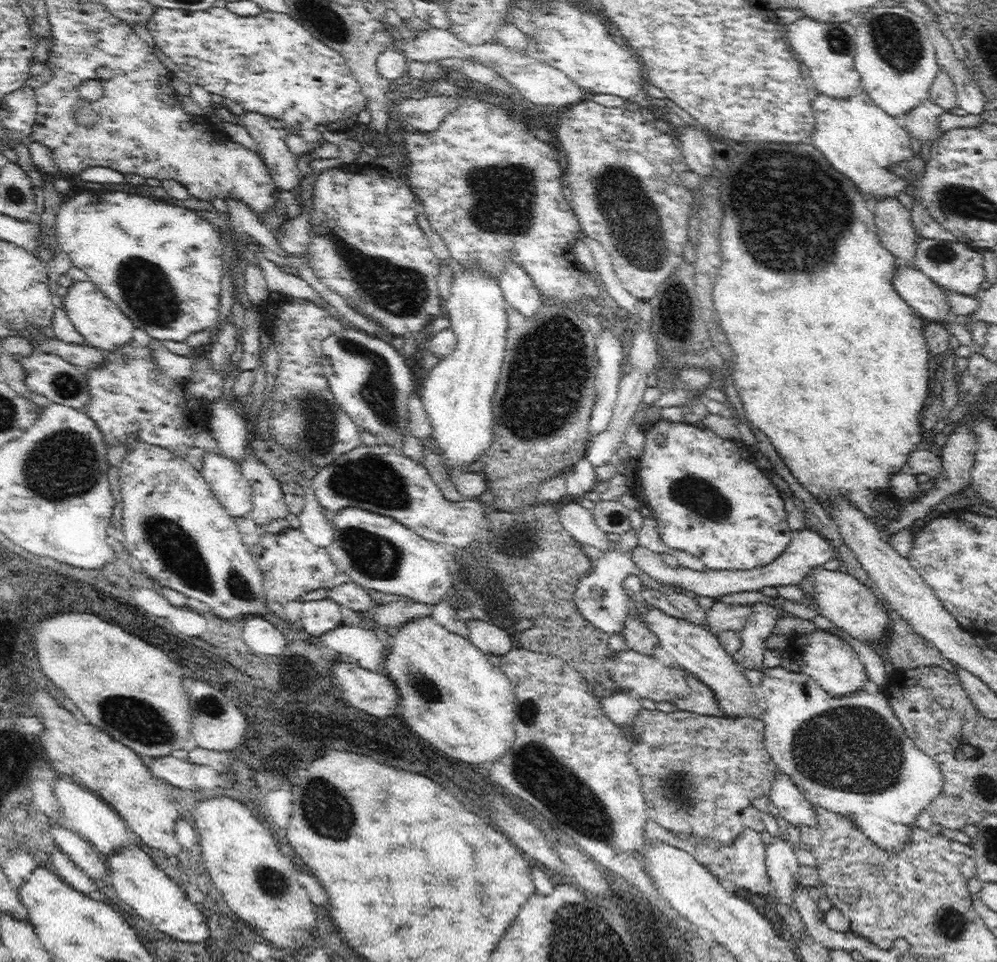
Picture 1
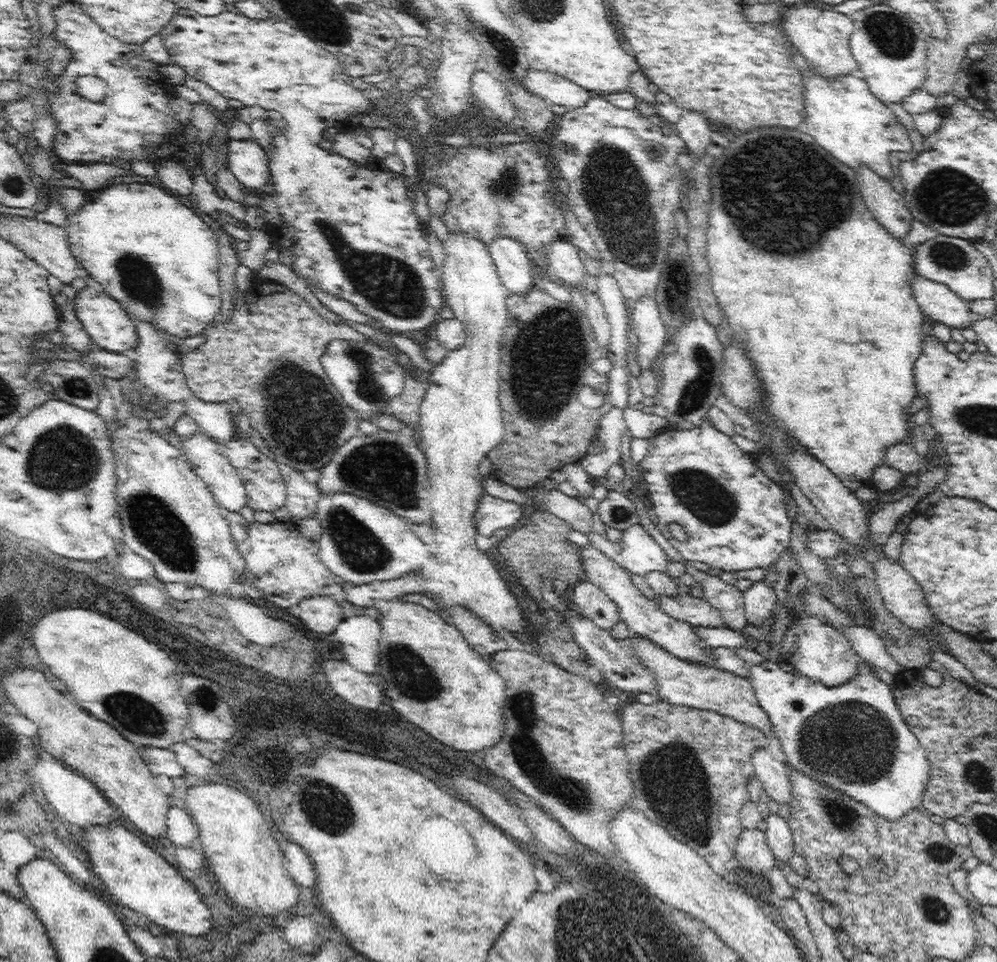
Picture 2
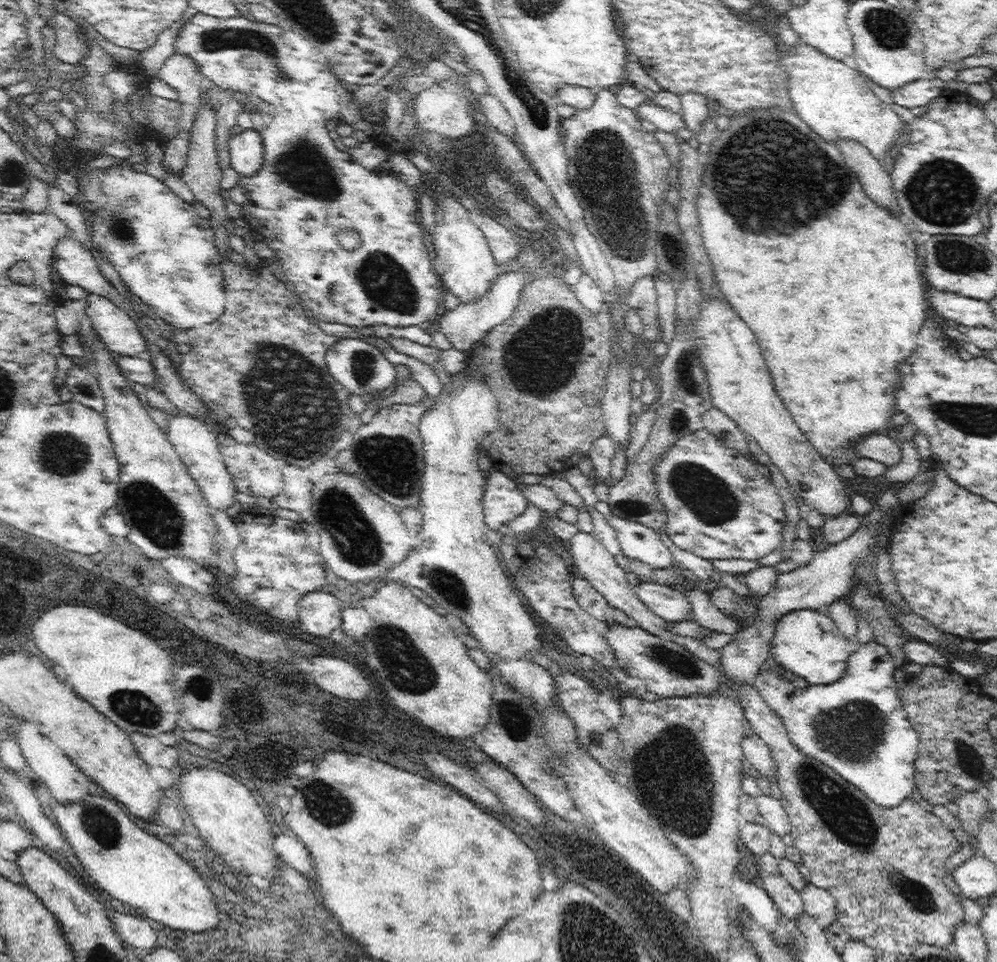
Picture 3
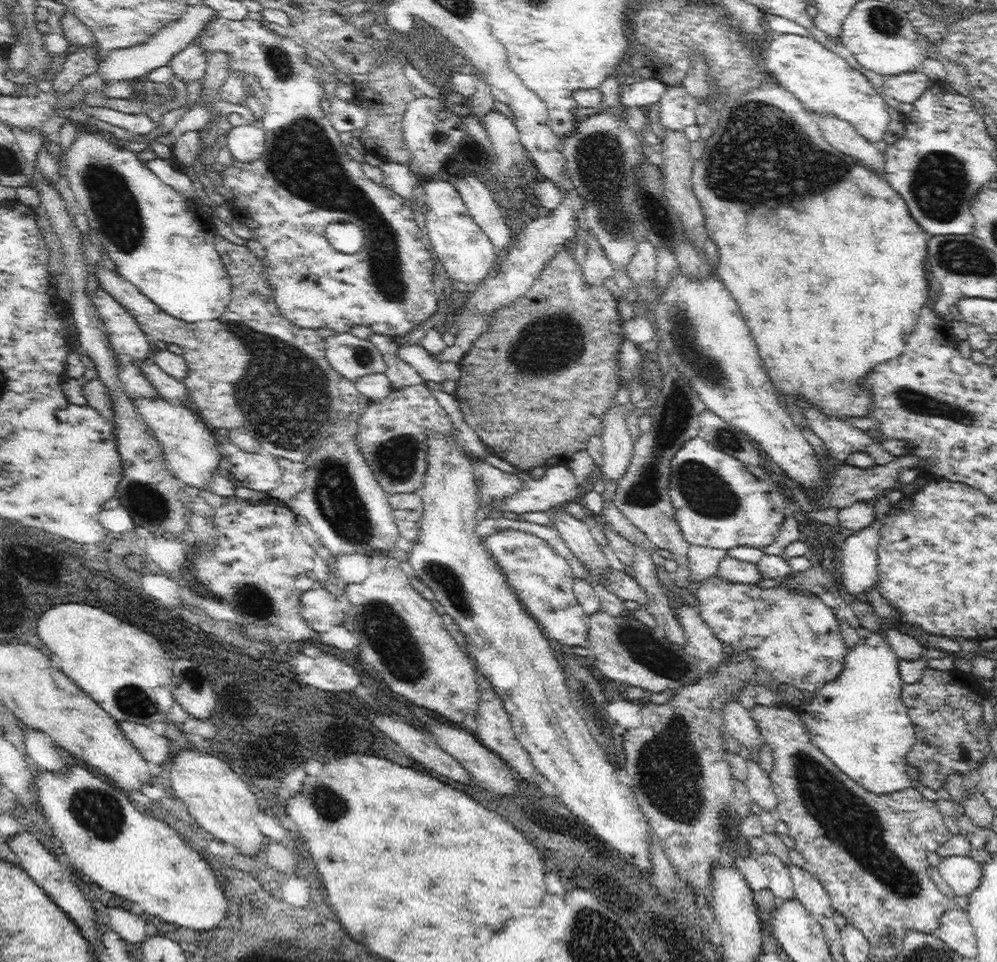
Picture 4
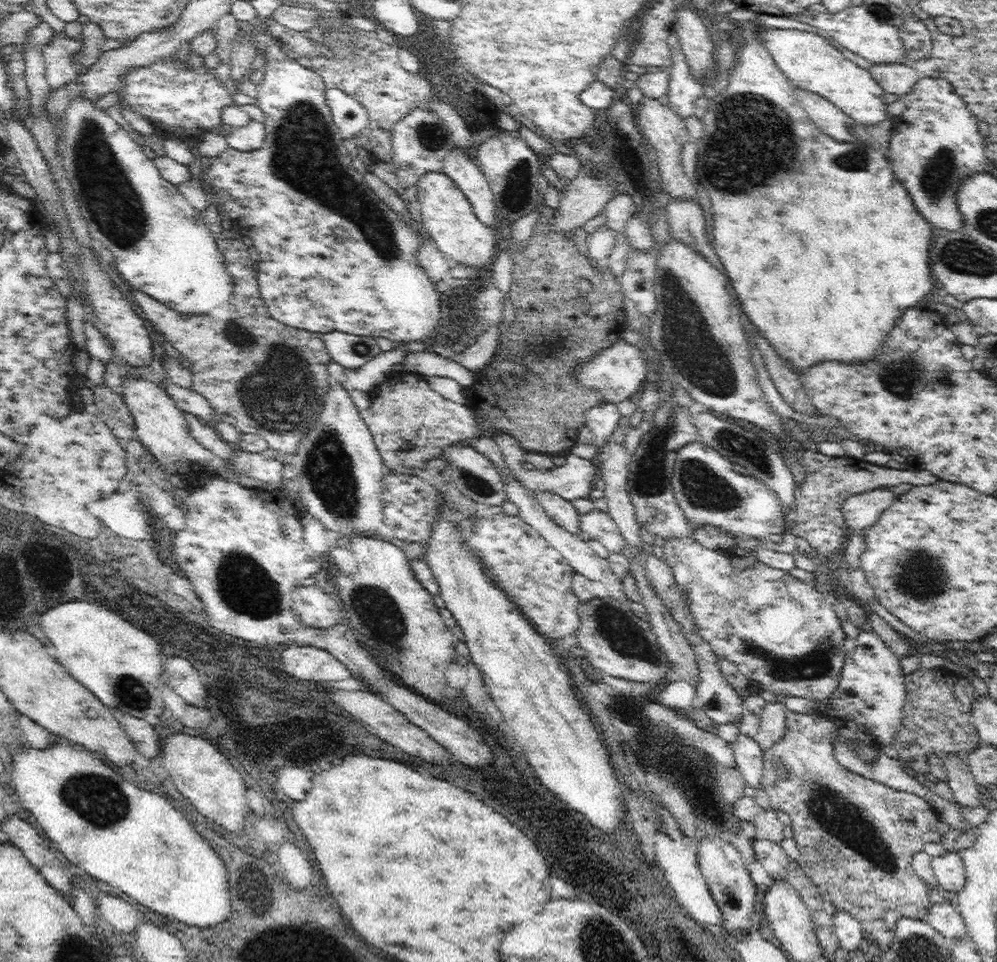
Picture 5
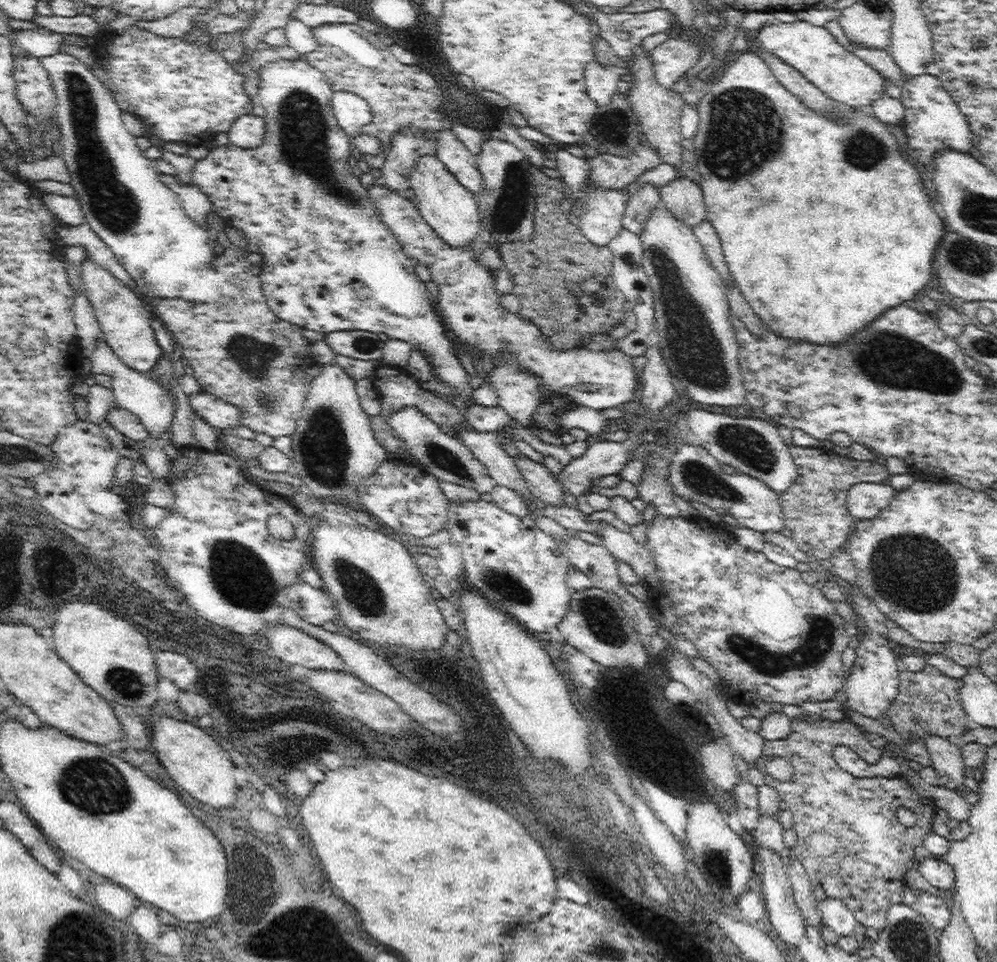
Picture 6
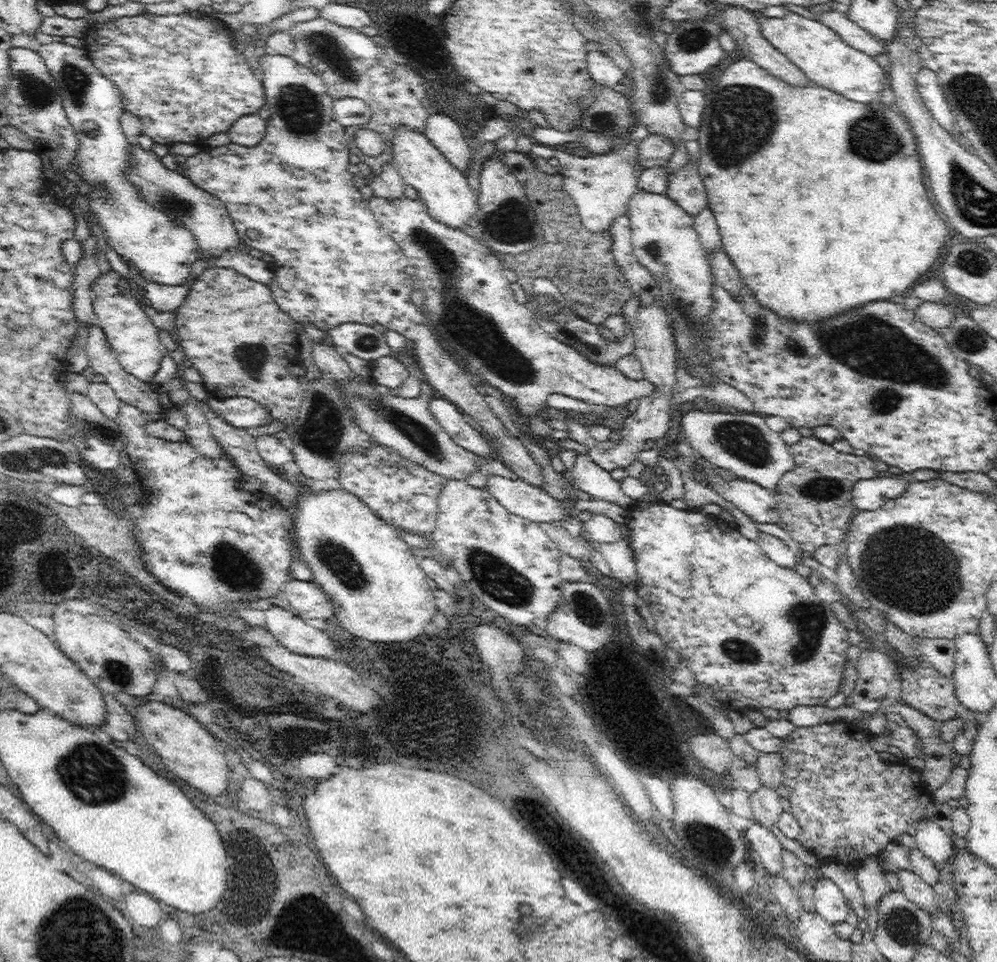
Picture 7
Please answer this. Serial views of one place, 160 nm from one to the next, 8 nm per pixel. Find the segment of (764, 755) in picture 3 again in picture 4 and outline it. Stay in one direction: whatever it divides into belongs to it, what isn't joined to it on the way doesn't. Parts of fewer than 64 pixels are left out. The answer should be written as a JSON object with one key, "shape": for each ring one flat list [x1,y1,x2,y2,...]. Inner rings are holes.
{"shape":[[730,703,724,719,725,732,736,738,744,748,756,750,761,754,763,748,767,746,766,741,758,730,758,725,742,703]]}

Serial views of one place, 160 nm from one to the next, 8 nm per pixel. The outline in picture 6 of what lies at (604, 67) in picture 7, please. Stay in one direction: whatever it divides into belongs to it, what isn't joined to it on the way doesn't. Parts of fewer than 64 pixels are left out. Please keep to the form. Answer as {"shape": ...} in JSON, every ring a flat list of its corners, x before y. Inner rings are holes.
{"shape":[[592,62,585,68,586,97,597,107,610,104,613,96,619,93,618,77,621,73,630,71,629,68,610,67,603,69,598,63]]}

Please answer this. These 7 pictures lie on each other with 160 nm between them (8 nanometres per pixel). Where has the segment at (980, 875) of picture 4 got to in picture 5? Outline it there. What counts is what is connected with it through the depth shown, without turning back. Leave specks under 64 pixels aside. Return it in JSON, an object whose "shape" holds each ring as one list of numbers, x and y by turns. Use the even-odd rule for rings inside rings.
{"shape":[[956,850,945,851,942,856,931,858,931,865,936,874,936,879,946,892,961,892,966,885,966,867,964,859]]}

